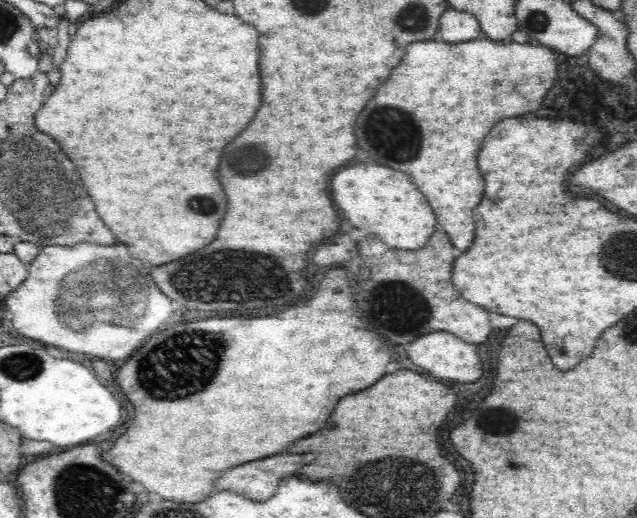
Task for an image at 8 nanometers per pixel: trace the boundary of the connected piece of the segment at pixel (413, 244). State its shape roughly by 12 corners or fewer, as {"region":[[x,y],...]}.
{"region":[[384,166],[340,172],[352,226],[397,250],[438,224],[410,178]]}

